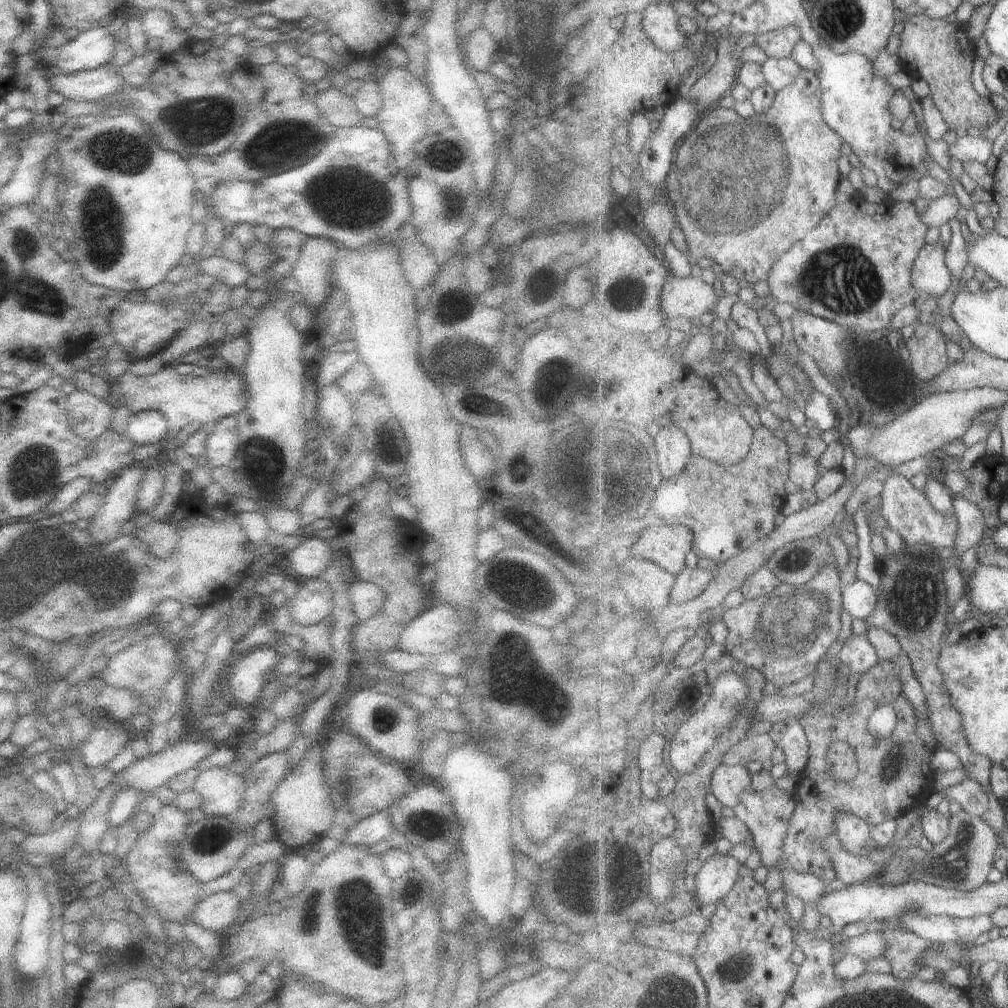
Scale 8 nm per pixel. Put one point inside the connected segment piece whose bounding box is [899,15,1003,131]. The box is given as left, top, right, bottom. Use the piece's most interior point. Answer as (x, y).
(942, 52)

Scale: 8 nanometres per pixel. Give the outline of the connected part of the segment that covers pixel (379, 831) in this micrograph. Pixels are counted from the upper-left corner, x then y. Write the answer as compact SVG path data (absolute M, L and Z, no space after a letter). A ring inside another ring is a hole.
M388 809L376 814L370 814L368 818L360 820L352 830L349 830L348 836L342 840L343 842L350 842L356 846L374 846L380 841L388 840L394 832L392 822L390 822L390 812Z

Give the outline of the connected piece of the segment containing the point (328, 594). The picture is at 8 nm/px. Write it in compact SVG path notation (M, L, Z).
M325 578L308 579L299 585L299 591L289 600L290 617L300 626L316 625L333 616L333 590Z

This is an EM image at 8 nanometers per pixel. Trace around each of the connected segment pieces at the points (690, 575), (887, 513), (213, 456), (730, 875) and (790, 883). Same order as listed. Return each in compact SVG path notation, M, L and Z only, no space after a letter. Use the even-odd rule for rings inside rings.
M686 570L678 576L678 584L670 596L671 604L682 604L688 600L694 600L708 590L708 586L712 584L714 572L706 572L706 570Z
M902 475L891 476L885 482L885 489L882 494L882 505L879 508L884 518L888 520L889 528L899 533L903 540L904 545L912 550L912 552L930 552L934 548L944 548L948 546L954 547L958 538L960 528L959 517L940 512L934 508L932 501L918 490L911 479Z
M226 416L209 429L204 460L210 467L229 466L239 448L239 426L236 418Z
M718 852L708 859L696 875L696 893L700 906L718 904L734 890L740 880L742 862L733 856Z
M788 872L785 873L783 890L802 898L808 905L809 903L821 902L822 896L828 894L838 886L826 886L824 880L812 873Z

